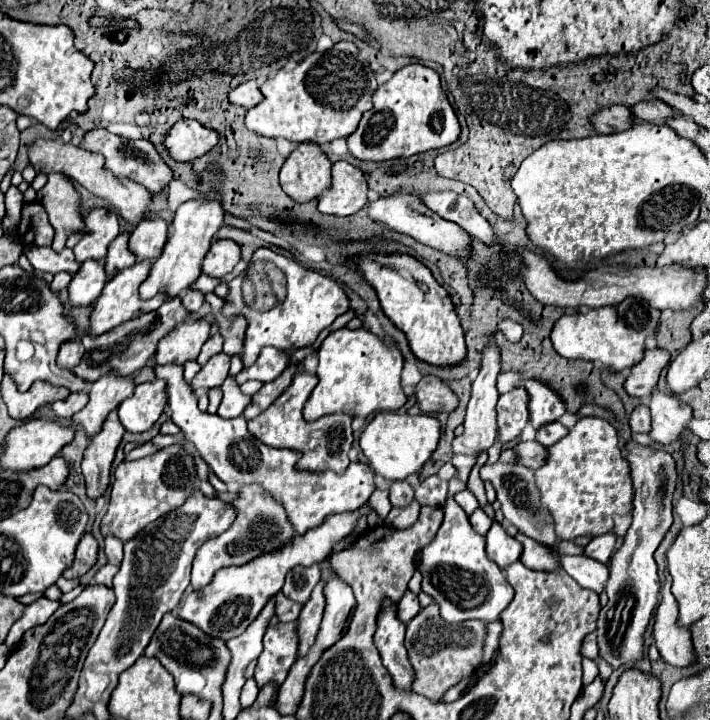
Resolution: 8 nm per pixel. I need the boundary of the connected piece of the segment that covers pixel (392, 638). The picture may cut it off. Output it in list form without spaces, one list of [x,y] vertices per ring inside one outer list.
[[[389,604],[383,608],[377,620],[375,632],[375,646],[383,660],[383,666],[389,670],[393,684],[401,690],[411,690],[413,682],[413,668],[407,658],[407,650],[403,646],[405,638],[405,624],[397,618],[397,606]]]

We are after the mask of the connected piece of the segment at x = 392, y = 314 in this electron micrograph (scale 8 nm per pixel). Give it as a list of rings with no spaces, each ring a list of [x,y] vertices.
[[[381,254],[355,258],[355,266],[377,290],[383,312],[399,330],[405,332],[413,354],[421,362],[433,366],[457,366],[465,360],[467,348],[455,306],[447,290],[431,276],[429,268],[425,268],[411,256],[381,256]]]

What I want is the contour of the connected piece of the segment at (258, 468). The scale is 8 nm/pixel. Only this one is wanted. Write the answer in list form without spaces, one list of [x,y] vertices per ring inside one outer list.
[[[155,364],[157,378],[163,378],[169,382],[169,408],[171,408],[171,420],[183,430],[185,440],[191,442],[199,456],[211,466],[215,476],[225,484],[259,484],[271,496],[283,504],[287,510],[289,522],[295,526],[299,534],[305,534],[307,530],[321,526],[327,516],[341,514],[341,512],[353,512],[361,508],[371,492],[375,490],[375,474],[367,464],[355,462],[351,464],[343,474],[335,474],[331,470],[325,472],[307,472],[297,470],[297,460],[302,456],[301,452],[293,452],[291,449],[277,449],[265,446],[257,438],[253,438],[247,430],[247,420],[243,416],[225,420],[219,416],[211,416],[207,412],[201,412],[197,408],[197,396],[193,394],[193,388],[183,378],[183,366],[177,364]]]

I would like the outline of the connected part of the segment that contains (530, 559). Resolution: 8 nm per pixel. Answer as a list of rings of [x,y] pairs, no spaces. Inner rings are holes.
[[[525,534],[515,536],[517,542],[523,544],[523,554],[521,554],[521,564],[525,564],[531,570],[559,570],[559,556],[555,552],[549,552],[551,548],[545,548],[543,544],[527,538]]]

